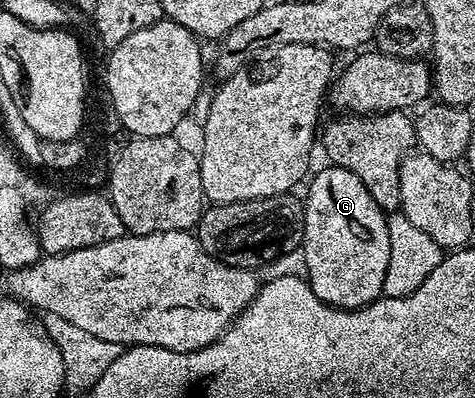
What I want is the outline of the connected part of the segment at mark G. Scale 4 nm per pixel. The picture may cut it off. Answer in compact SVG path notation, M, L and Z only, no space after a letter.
M331 164L325 165L325 167L325 170L320 170L316 175L314 175L315 173L311 175L311 178L313 178L312 183L308 186L308 195L303 195L302 198L304 204L304 240L302 247L306 256L306 281L312 285L312 291L314 296L318 296L318 300L336 306L340 310L357 310L363 306L369 306L384 293L386 267L390 264L390 232L388 231L386 211L378 204L374 204L374 196L370 196L370 192L366 192L366 184L362 184L362 180L358 180L358 176L354 176L354 172Z

